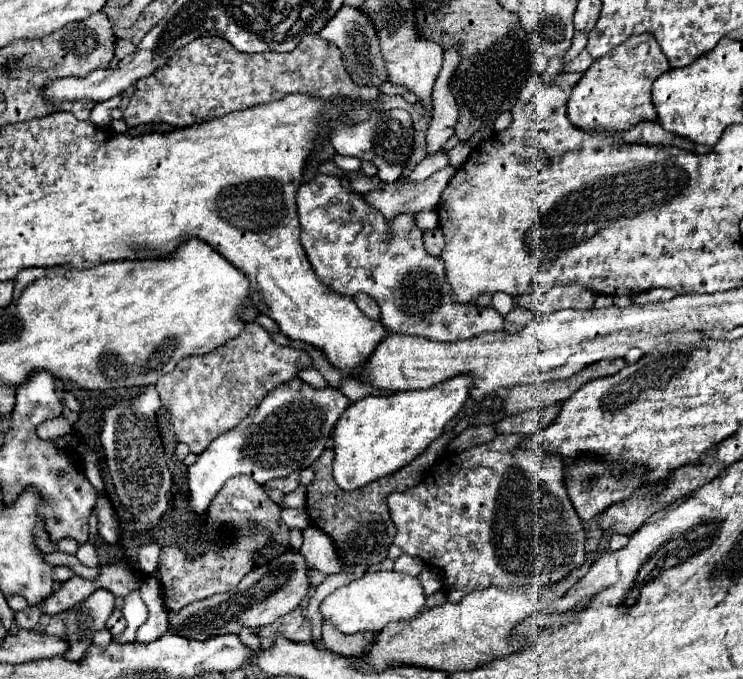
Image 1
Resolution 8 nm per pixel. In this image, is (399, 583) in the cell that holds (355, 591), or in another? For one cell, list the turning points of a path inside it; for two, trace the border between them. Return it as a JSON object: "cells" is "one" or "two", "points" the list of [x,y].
{"cells":"one","points":[[377,591]]}

